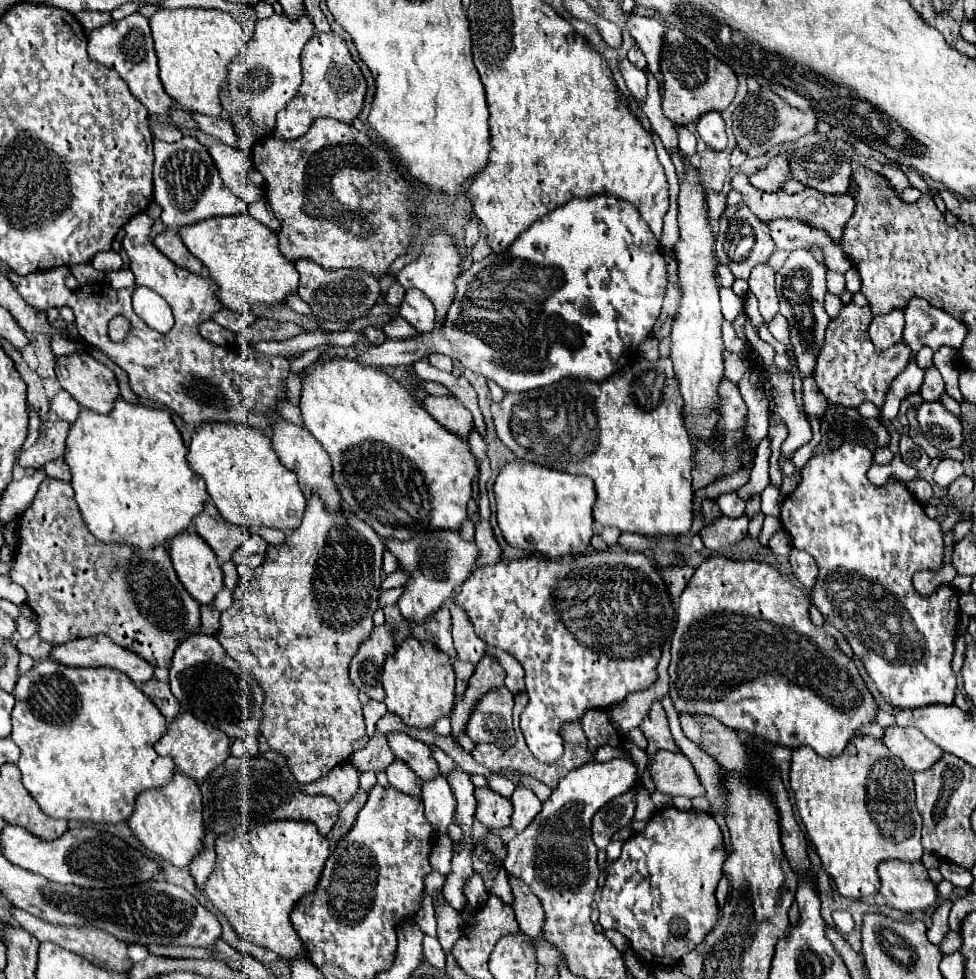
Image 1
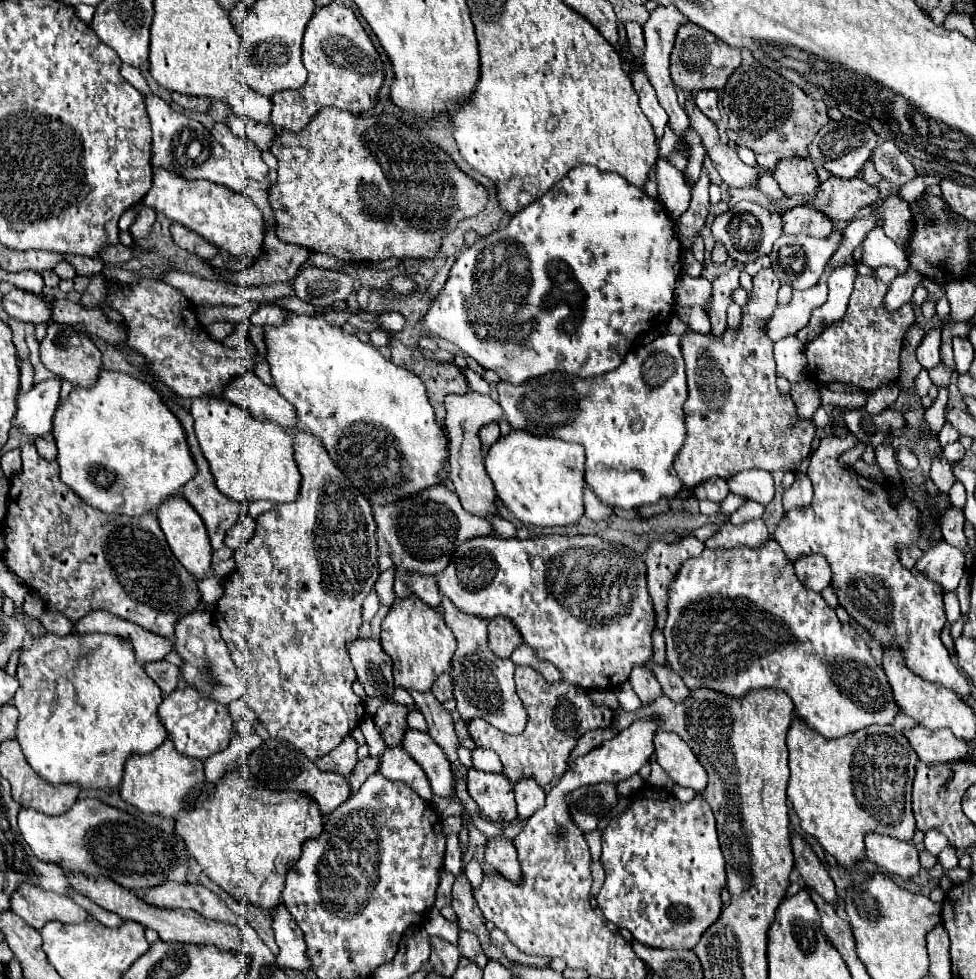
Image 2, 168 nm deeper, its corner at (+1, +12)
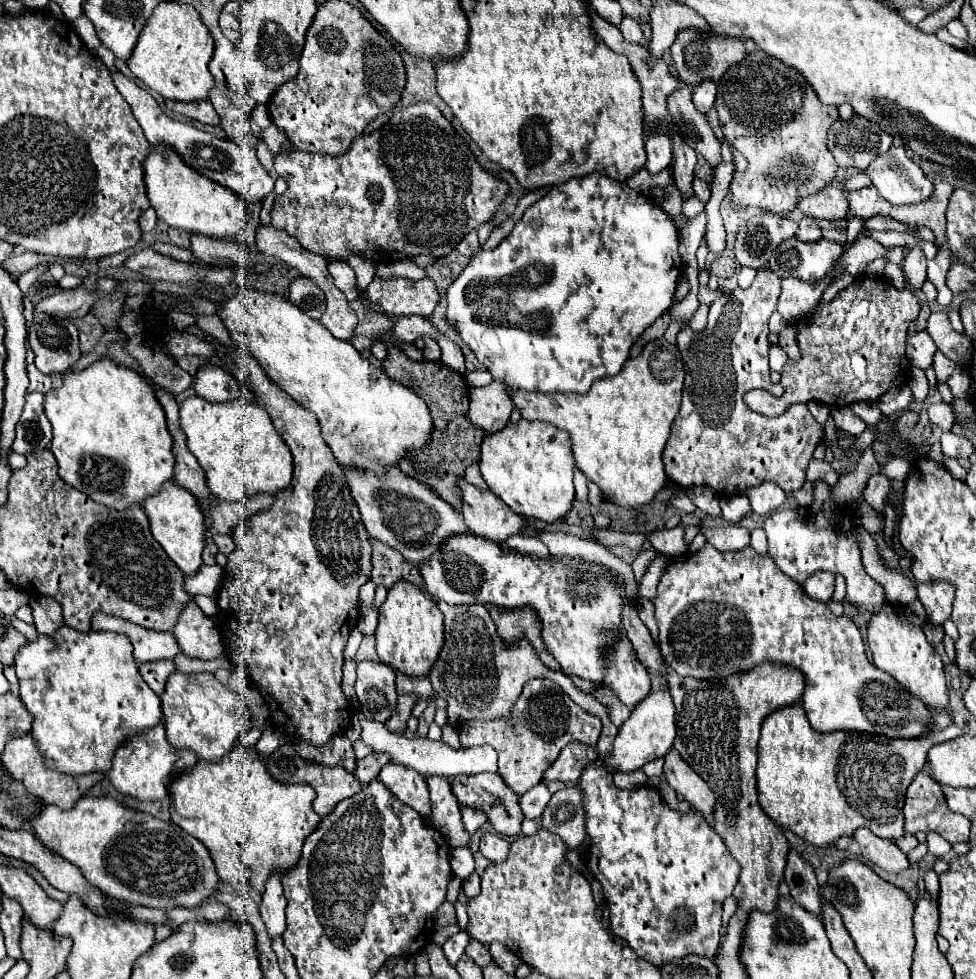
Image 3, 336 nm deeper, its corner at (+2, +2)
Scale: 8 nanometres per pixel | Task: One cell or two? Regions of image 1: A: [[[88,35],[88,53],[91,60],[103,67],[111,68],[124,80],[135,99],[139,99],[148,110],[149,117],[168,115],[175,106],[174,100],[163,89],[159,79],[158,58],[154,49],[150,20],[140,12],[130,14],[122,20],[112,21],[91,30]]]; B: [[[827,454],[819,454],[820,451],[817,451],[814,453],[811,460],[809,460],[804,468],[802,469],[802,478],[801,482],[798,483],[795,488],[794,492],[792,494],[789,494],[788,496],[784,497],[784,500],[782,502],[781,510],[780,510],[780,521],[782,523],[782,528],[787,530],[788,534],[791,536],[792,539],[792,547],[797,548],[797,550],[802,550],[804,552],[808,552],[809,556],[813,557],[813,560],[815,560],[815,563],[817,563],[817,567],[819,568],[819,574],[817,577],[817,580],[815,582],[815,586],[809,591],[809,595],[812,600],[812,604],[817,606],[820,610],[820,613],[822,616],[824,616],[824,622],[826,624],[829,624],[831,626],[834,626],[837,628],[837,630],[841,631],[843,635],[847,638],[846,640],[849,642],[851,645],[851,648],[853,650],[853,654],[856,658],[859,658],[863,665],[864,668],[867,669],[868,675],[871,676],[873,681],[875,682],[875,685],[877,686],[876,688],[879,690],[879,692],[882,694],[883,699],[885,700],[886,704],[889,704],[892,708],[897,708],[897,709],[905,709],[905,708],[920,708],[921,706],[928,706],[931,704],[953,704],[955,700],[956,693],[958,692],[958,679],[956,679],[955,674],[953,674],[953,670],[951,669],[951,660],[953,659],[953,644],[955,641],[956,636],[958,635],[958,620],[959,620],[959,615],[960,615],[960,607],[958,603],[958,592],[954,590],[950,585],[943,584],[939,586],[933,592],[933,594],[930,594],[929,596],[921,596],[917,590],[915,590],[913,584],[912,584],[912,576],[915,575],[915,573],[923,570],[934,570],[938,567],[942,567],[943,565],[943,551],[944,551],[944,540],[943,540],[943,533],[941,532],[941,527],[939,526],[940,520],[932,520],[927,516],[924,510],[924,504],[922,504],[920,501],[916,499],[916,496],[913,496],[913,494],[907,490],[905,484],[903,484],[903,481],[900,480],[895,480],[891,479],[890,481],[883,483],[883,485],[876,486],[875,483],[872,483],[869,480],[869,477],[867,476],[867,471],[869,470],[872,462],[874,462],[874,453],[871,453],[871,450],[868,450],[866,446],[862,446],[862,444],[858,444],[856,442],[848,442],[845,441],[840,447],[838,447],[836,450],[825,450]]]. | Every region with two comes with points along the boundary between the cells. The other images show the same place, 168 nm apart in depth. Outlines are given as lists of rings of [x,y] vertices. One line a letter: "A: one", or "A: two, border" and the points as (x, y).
A: one
B: one

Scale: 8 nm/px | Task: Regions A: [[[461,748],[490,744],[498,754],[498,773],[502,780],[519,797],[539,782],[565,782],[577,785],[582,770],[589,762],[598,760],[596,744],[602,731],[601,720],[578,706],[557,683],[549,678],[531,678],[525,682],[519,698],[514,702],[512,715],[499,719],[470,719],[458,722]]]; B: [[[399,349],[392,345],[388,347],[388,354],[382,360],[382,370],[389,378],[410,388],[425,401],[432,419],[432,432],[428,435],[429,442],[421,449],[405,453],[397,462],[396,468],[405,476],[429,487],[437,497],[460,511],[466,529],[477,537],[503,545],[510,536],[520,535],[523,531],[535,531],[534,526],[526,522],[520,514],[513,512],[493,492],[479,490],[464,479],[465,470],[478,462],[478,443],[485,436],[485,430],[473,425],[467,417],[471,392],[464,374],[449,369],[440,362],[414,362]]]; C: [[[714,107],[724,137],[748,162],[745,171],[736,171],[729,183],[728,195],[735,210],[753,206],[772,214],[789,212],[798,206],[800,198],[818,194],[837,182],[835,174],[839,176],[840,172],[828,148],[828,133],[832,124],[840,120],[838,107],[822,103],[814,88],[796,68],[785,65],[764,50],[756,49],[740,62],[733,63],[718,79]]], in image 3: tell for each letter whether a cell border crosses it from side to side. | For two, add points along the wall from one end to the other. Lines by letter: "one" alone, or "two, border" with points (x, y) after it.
A: two, border (595, 747), (580, 741), (571, 741), (542, 772), (542, 780)
B: two, border (463, 479), (459, 481), (462, 502), (461, 511)
C: one

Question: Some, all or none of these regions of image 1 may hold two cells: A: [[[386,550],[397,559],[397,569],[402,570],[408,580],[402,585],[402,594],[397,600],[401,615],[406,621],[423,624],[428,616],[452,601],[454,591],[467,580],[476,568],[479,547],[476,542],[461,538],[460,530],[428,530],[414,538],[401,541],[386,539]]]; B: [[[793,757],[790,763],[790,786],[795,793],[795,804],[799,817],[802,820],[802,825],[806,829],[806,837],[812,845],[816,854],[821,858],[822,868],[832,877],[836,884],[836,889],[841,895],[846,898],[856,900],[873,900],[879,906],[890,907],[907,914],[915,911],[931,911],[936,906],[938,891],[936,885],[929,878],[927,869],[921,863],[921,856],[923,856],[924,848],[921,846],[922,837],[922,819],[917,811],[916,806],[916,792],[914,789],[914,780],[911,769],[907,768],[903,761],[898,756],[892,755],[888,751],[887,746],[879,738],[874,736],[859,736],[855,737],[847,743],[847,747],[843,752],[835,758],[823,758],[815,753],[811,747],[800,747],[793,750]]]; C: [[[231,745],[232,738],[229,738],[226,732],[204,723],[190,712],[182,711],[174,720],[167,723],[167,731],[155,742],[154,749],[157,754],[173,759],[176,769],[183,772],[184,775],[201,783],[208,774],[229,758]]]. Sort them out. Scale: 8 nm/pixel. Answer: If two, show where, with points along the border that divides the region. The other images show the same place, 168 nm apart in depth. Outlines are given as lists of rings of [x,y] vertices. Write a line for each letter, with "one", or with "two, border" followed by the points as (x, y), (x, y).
A: one
B: two, border (919, 861), (902, 859), (883, 860), (876, 867), (879, 885), (872, 897), (873, 899)
C: one

